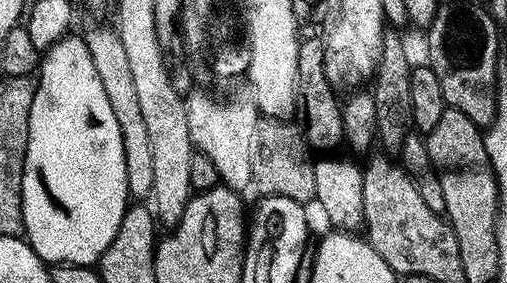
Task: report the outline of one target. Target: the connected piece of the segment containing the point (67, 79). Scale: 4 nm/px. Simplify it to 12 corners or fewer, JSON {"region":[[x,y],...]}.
{"region":[[79,35],[43,53],[23,235],[92,266],[129,207],[122,134]]}

